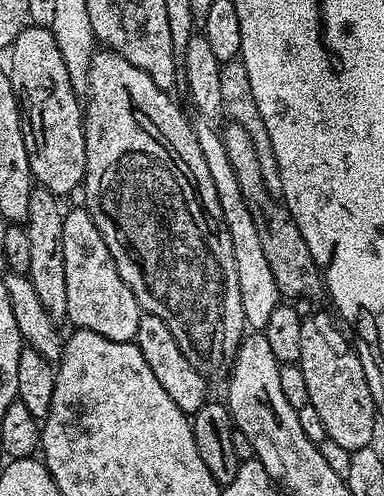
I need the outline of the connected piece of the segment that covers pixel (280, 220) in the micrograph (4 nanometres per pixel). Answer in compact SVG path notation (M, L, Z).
M228 123L223 126L222 136L230 167L234 167L238 188L242 190L242 199L246 199L246 207L250 207L254 228L258 231L266 263L274 275L274 283L278 283L281 298L305 297L308 301L316 301L320 296L323 298L326 290L320 268L314 263L314 255L310 255L310 247L306 247L306 239L302 239L302 231L298 231L298 223L294 223L283 200L272 197L270 191L266 191L258 154L254 152L254 143L251 142L250 135L243 127Z

